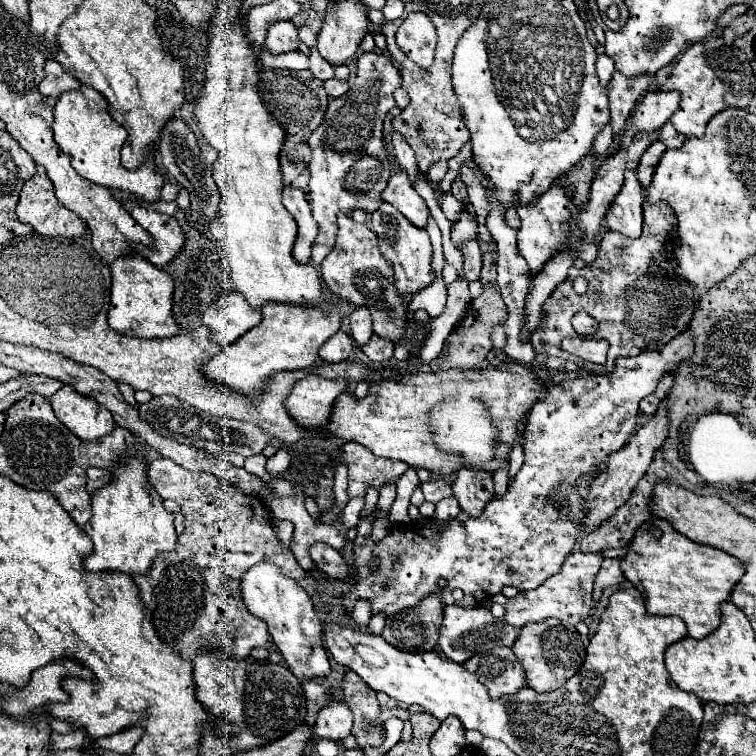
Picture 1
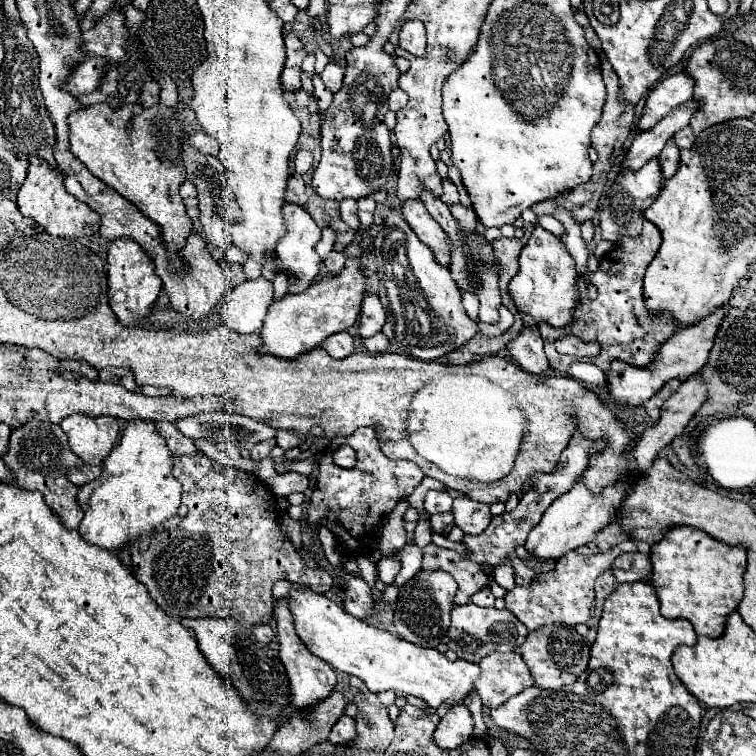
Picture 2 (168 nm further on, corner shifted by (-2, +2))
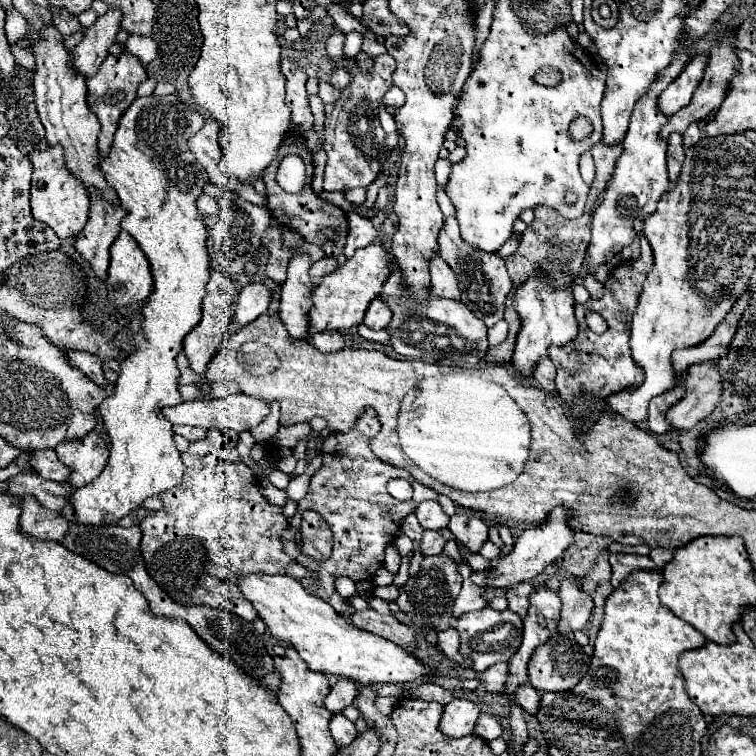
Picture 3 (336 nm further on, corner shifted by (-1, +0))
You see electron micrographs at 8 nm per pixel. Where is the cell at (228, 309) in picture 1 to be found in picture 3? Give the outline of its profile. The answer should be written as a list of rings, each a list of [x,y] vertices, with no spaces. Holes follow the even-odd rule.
[[[250,283],[238,295],[238,307],[234,318],[240,325],[252,323],[258,315],[262,315],[272,301],[272,293],[264,283]]]

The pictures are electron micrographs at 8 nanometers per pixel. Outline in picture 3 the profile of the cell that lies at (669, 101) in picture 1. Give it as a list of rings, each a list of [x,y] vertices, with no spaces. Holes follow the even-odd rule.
[[[698,53],[686,67],[684,71],[662,91],[660,99],[658,99],[658,107],[666,117],[672,117],[674,113],[678,113],[682,107],[686,107],[692,99],[692,93],[696,91],[704,69],[706,69],[706,53]]]

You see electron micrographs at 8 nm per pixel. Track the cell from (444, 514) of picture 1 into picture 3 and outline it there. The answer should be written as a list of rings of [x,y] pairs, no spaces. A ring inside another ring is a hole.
[[[448,529],[424,531],[424,537],[420,541],[420,553],[422,555],[438,555],[444,549],[448,539],[452,539],[452,533]]]

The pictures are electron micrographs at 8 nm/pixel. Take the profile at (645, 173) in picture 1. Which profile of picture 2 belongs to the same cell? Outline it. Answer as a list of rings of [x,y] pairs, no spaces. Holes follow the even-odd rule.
[[[669,139],[663,147],[663,151],[659,153],[659,165],[661,165],[661,175],[663,179],[669,179],[671,175],[675,175],[677,167],[679,167],[679,153],[677,153],[677,145],[673,139]]]

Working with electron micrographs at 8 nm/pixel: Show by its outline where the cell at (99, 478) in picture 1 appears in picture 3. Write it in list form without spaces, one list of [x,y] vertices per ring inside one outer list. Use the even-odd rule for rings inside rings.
[[[44,449],[44,451],[32,451],[30,457],[28,457],[32,469],[44,477],[44,479],[50,479],[50,481],[66,481],[68,475],[70,475],[70,469],[66,465],[62,465],[56,457],[56,451],[54,449]]]

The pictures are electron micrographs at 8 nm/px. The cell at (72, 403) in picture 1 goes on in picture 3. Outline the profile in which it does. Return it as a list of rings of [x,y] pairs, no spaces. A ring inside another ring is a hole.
[[[92,431],[80,441],[64,441],[58,445],[56,455],[70,469],[68,483],[72,487],[84,487],[94,481],[108,463],[106,439]]]

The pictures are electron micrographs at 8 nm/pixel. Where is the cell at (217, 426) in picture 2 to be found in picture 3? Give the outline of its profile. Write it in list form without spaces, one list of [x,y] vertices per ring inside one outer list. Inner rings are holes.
[[[274,401],[270,406],[270,415],[268,415],[258,427],[254,427],[254,429],[250,431],[250,433],[258,439],[258,443],[272,439],[272,437],[278,433],[278,427],[280,427],[280,423],[278,423],[278,417],[280,417],[280,405]]]

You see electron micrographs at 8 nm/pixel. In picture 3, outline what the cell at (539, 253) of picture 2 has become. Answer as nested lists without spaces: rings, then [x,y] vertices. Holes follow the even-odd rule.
[[[546,275],[530,277],[514,293],[514,307],[516,307],[516,311],[522,319],[522,329],[518,333],[516,349],[514,349],[514,355],[512,355],[510,363],[522,377],[530,377],[534,373],[534,365],[538,365],[538,359],[548,355],[548,347],[566,345],[578,333],[578,325],[576,325],[576,317],[574,317],[572,289],[564,287],[564,289],[554,291],[554,289],[546,287],[544,277]]]

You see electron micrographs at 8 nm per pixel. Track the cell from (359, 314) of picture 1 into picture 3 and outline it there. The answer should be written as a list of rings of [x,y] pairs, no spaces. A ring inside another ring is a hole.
[[[376,297],[376,299],[370,303],[370,307],[368,307],[366,315],[364,315],[364,323],[366,323],[370,329],[376,329],[376,331],[386,329],[388,323],[390,323],[390,319],[392,319],[392,311],[388,309],[388,305],[386,305],[380,297]]]

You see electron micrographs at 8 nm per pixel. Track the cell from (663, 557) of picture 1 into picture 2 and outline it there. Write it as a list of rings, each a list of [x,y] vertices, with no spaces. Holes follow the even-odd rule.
[[[685,525],[669,527],[665,537],[651,547],[651,579],[655,587],[661,615],[689,619],[697,635],[719,637],[725,629],[725,619],[737,609],[743,597],[743,575],[747,567],[747,553],[743,547],[731,547],[715,541],[699,529]]]

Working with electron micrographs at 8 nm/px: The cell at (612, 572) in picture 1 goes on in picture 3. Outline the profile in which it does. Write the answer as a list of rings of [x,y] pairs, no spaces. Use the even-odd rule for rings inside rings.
[[[610,555],[610,565],[612,565],[612,587],[620,587],[624,577],[636,569],[654,569],[654,563],[650,557],[642,555]]]

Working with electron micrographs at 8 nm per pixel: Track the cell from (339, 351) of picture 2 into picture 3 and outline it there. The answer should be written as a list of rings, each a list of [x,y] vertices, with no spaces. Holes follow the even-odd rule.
[[[322,331],[322,333],[314,333],[312,345],[322,353],[336,353],[344,349],[344,337],[338,331]]]

